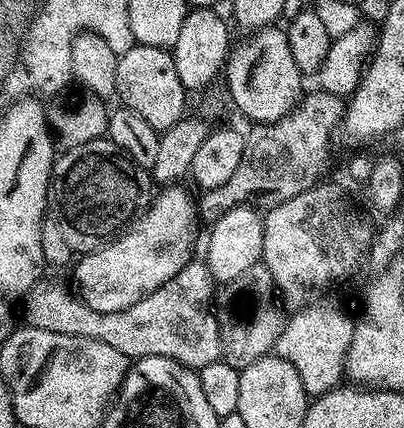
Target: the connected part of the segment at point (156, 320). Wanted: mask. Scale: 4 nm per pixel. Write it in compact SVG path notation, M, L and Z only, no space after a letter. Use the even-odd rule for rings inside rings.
M192 262L186 264L183 269L169 282L165 282L153 294L141 298L133 306L116 312L102 312L93 310L70 287L58 284L55 280L41 278L27 291L21 301L23 312L27 315L26 323L32 328L41 330L53 330L53 334L73 334L81 338L93 338L106 342L108 346L114 346L121 350L129 358L140 356L160 356L161 358L173 358L181 362L187 368L200 369L209 366L209 362L220 359L219 354L219 317L213 307L213 297L217 292L216 281L212 280L211 272L206 263Z

